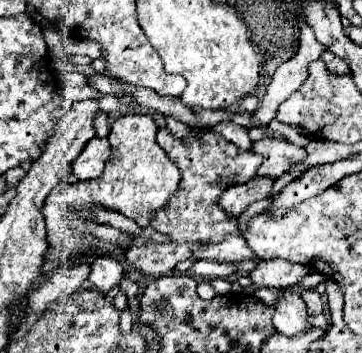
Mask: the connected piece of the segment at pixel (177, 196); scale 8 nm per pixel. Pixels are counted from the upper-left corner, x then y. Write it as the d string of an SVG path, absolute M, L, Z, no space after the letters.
M159 128L157 142L167 152L167 156L179 166L183 178L177 192L169 198L167 206L163 206L163 210L155 210L151 218L151 226L157 232L167 234L171 238L173 248L165 248L149 240L133 240L133 246L125 254L131 266L149 276L169 274L177 262L187 260L191 256L193 242L221 242L225 234L237 232L237 220L227 218L227 214L223 214L223 210L217 206L217 198L227 186L245 184L251 178L255 178L263 161L261 155L243 152L215 132L205 132L199 138L189 136L179 140L167 128Z

